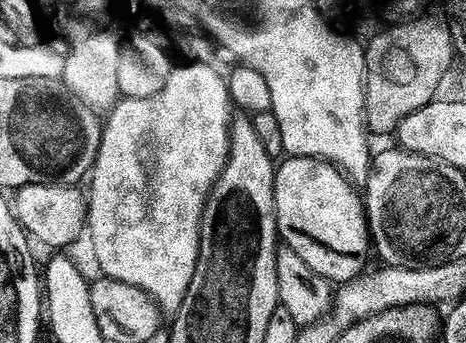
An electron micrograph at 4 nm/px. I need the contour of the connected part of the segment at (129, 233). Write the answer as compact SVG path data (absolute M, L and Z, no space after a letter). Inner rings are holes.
M185 61L181 64L174 66L173 72L167 77L167 85L163 85L163 89L159 89L159 93L151 93L151 97L135 97L134 99L122 98L120 101L113 104L111 110L108 112L107 118L104 120L101 129L101 144L97 150L97 160L93 163L93 169L91 172L91 178L88 180L89 191L87 190L87 239L89 235L89 243L93 246L93 255L97 258L97 263L101 266L100 274L102 276L118 279L123 281L127 285L135 285L143 293L147 293L153 302L157 304L158 308L165 313L175 313L181 308L181 302L183 297L187 293L189 283L198 274L197 271L197 254L203 251L201 246L201 214L205 208L205 198L208 197L209 191L213 187L213 183L219 177L219 173L223 169L225 159L229 155L229 124L231 122L231 114L229 115L229 109L231 111L231 102L229 100L229 84L224 74L220 75L215 68L212 67L212 62L209 61Z

